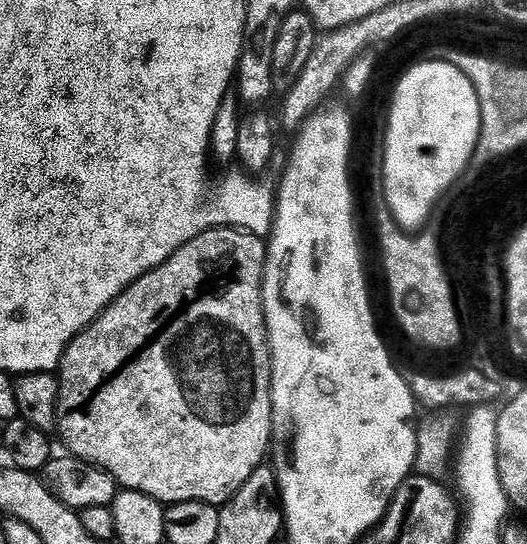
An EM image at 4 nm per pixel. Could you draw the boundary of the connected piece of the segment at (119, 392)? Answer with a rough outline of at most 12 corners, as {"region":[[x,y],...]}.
{"region":[[205,230],[70,341],[57,433],[221,508],[275,437],[267,243]]}

